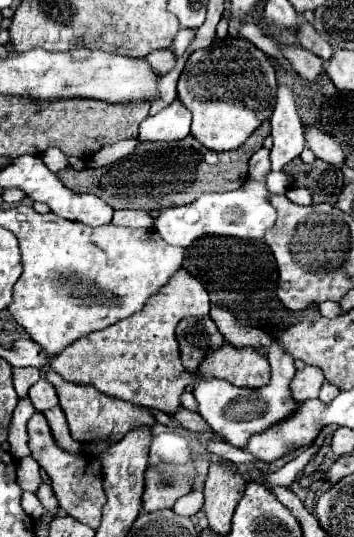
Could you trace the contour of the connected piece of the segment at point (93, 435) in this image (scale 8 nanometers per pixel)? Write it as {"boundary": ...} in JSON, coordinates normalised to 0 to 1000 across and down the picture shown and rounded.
{"boundary":[[[153,689],[130,693],[130,704],[153,715],[164,741],[169,741],[169,756],[186,771],[192,793],[198,793],[198,808],[209,819],[232,819],[243,827],[277,823],[277,819],[345,819],[356,804],[367,804],[373,797],[390,793],[435,793],[435,775],[401,760],[401,756],[379,756],[367,749],[333,745],[333,741],[311,741],[299,734],[288,734],[282,726],[260,723],[254,715],[215,715],[215,711],[192,711],[175,700],[164,700]]]}

